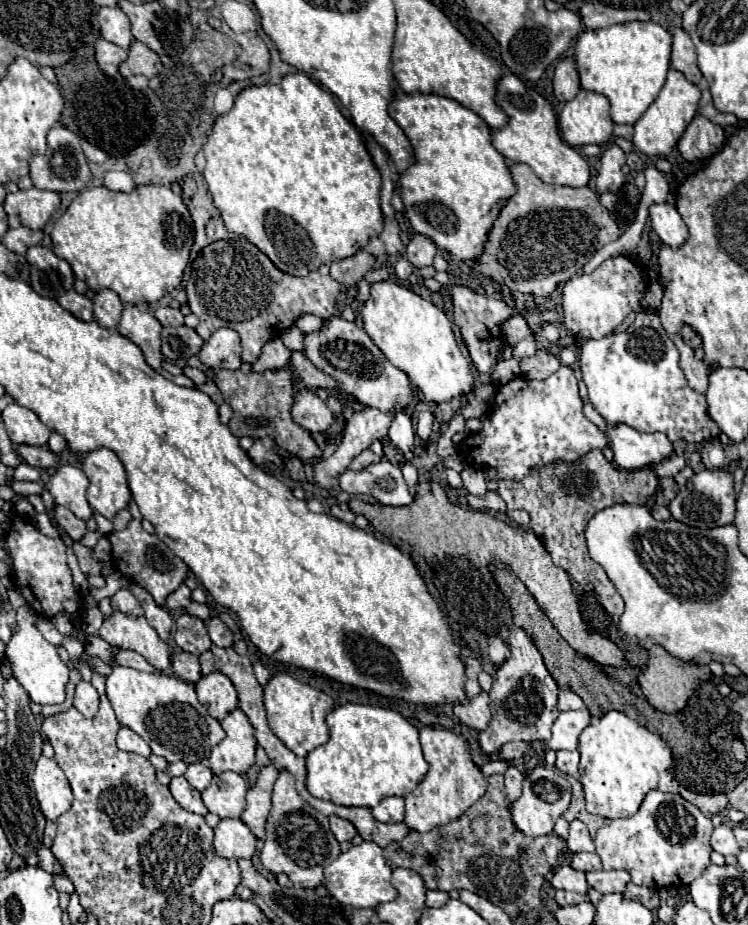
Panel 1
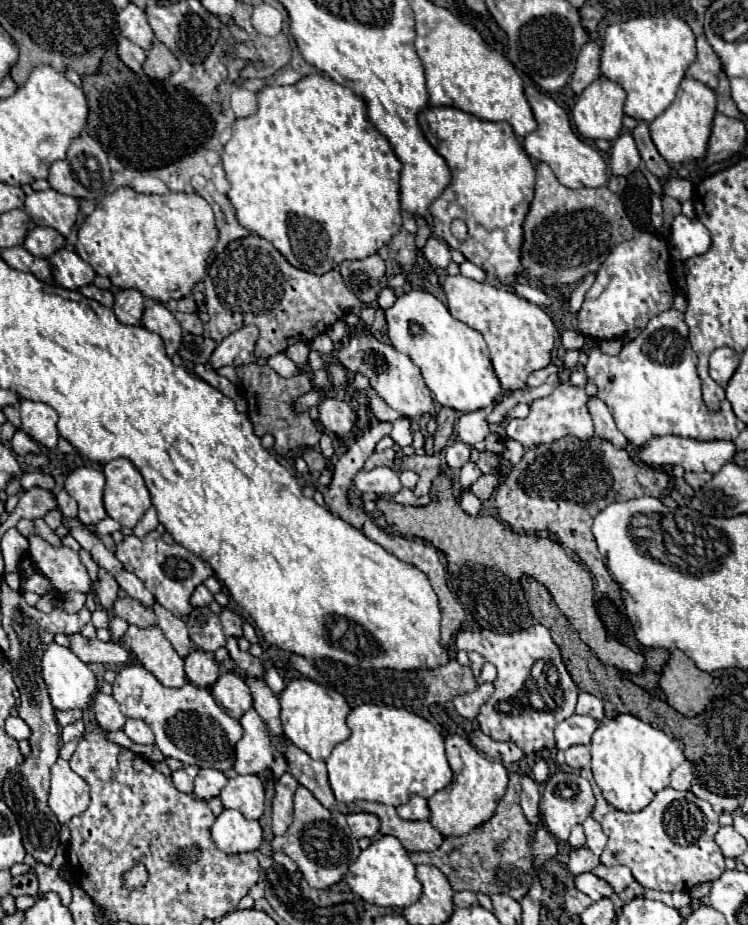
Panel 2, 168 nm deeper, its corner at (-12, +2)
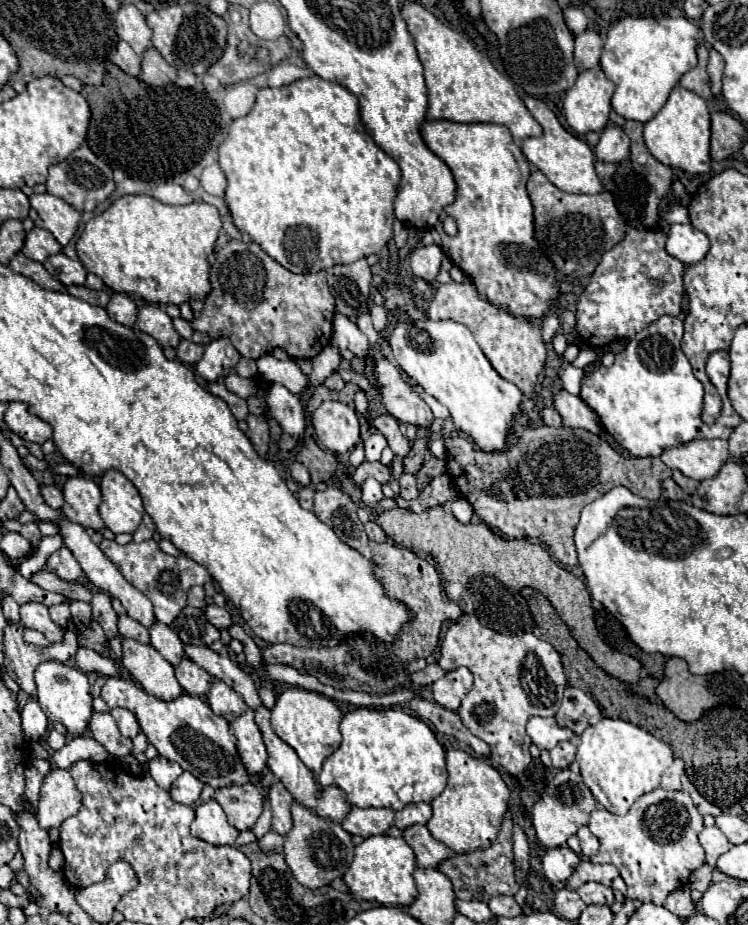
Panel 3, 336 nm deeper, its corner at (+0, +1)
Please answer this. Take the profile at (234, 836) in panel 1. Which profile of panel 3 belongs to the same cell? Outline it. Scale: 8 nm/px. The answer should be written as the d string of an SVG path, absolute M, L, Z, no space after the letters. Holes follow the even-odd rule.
M214 798L204 804L198 804L194 812L196 812L196 818L190 826L192 836L206 840L214 846L232 844L234 838L238 836L238 830L228 824L224 810L220 808L220 804Z

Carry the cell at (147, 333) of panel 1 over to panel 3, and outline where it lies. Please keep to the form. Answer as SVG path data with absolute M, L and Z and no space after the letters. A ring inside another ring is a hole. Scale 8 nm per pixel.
M146 304L146 306L140 308L138 328L142 332L150 334L152 338L156 338L162 348L168 348L168 346L176 348L180 344L180 340L182 340L180 334L172 326L172 318L154 304Z

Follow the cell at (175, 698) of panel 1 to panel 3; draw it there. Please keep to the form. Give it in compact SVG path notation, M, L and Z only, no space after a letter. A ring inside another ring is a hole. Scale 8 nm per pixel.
M118 676L106 678L102 686L102 700L110 706L122 706L136 714L140 728L146 732L148 742L156 746L158 754L170 762L178 762L182 770L194 774L200 782L212 786L214 790L224 786L240 786L250 782L250 774L244 770L236 750L236 736L230 732L228 722L214 714L206 700L190 694L182 694L176 700L164 702L146 694L136 682L122 680Z

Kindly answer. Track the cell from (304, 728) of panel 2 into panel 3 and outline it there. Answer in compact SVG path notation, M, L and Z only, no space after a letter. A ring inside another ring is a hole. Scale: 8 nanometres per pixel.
M288 688L278 696L276 706L272 708L272 728L276 736L282 738L288 746L292 746L298 758L314 774L320 774L324 760L340 746L342 740L338 730L340 720L342 720L342 712L330 698L304 688Z

